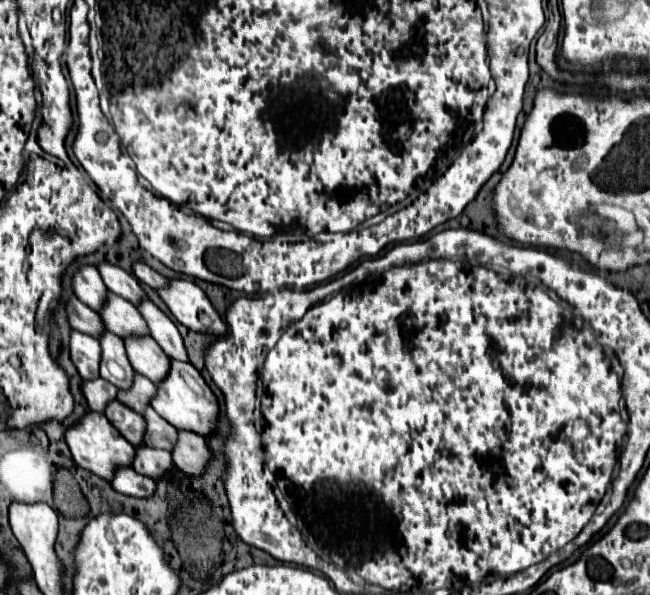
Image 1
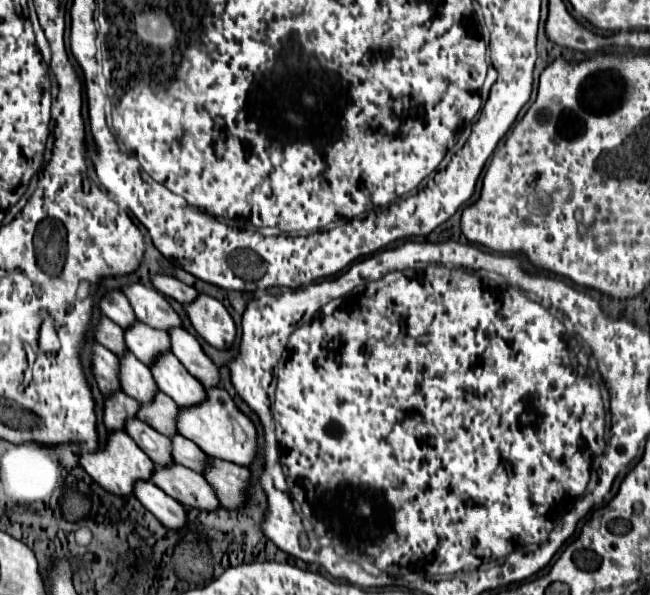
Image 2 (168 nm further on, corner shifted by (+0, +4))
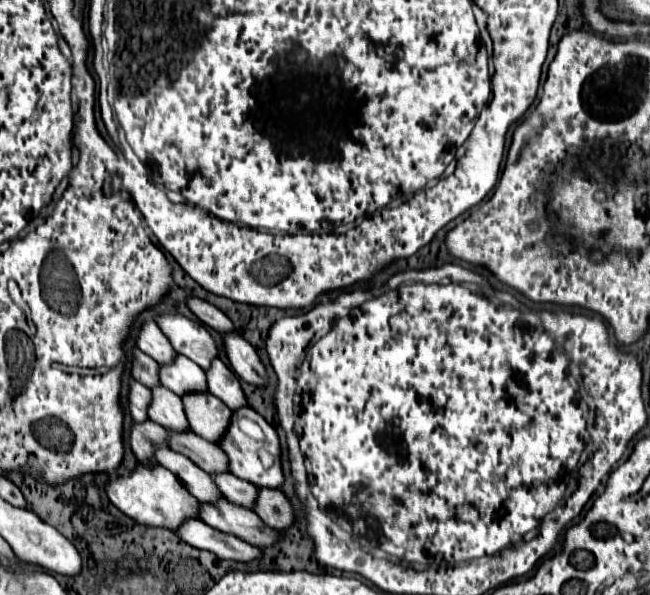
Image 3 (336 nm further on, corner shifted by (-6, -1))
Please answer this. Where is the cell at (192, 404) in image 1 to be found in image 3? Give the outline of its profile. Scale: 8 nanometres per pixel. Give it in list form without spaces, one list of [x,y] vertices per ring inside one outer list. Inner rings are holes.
[[[244,406],[244,408],[240,408],[240,410],[236,410],[236,412],[232,414],[230,426],[228,426],[228,430],[224,432],[222,440],[218,442],[218,446],[220,446],[220,448],[224,450],[224,454],[228,456],[228,470],[230,470],[234,476],[248,480],[248,482],[252,482],[254,486],[266,486],[266,488],[278,488],[278,486],[284,482],[282,468],[280,468],[280,440],[278,440],[278,434],[276,434],[276,430],[274,430],[258,412],[254,412],[250,406]],[[240,416],[246,416],[246,418],[250,418],[250,420],[254,420],[254,422],[260,424],[260,428],[264,430],[264,440],[262,440],[262,442],[256,442],[256,440],[248,438],[248,436],[238,428],[236,420],[238,420]],[[260,450],[266,450],[266,452],[274,458],[274,464],[272,464],[272,466],[266,468],[266,466],[262,464],[262,458],[260,458],[260,454],[258,454]]]

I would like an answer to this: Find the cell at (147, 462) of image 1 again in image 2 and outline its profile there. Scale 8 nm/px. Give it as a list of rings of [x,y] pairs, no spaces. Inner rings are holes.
[[[174,463],[172,467],[156,465],[152,481],[164,493],[172,495],[176,501],[180,501],[186,507],[200,511],[212,511],[220,507],[220,501],[216,501],[216,493],[212,493],[208,481],[204,481],[202,475],[186,469],[180,463]]]

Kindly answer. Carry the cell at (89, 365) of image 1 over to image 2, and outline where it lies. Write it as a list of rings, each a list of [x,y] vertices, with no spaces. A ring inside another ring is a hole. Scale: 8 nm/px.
[[[96,343],[92,361],[94,361],[92,371],[94,371],[94,377],[96,377],[100,391],[104,395],[116,393],[116,389],[120,389],[120,381],[116,381],[116,355],[110,353],[106,347]]]

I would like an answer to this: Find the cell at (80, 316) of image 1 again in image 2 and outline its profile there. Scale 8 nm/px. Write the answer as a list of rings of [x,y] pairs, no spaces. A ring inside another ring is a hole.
[[[102,317],[98,323],[96,341],[106,349],[110,349],[112,353],[116,353],[118,357],[120,357],[120,349],[128,349],[124,347],[124,329],[118,327],[114,321],[110,321],[108,317]]]

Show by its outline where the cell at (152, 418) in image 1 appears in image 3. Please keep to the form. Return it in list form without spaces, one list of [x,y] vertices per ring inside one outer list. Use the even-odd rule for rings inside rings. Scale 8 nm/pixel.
[[[214,472],[210,476],[212,476],[216,488],[226,498],[230,498],[232,502],[242,502],[242,506],[250,508],[250,502],[254,500],[254,490],[256,490],[254,484],[250,484],[250,482],[242,480],[242,478],[236,478],[230,472]]]

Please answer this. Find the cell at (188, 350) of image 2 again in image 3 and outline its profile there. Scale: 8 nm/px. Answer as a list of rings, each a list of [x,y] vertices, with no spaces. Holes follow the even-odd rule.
[[[218,358],[212,360],[210,368],[206,370],[206,382],[208,390],[220,398],[230,410],[238,410],[238,406],[246,406],[246,396],[240,388],[238,376]]]

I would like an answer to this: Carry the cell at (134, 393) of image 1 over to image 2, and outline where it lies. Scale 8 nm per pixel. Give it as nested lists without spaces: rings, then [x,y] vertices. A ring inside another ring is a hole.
[[[160,391],[152,403],[140,407],[138,419],[152,425],[152,429],[156,429],[158,433],[172,437],[172,433],[178,433],[176,409],[178,409],[178,405],[166,393]]]

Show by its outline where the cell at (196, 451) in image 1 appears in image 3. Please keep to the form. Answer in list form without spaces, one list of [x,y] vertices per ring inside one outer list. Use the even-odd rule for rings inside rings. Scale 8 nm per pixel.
[[[258,488],[258,498],[256,498],[252,510],[258,514],[258,518],[266,526],[276,528],[276,530],[288,528],[292,524],[292,520],[294,520],[290,502],[286,500],[286,496],[280,490]]]

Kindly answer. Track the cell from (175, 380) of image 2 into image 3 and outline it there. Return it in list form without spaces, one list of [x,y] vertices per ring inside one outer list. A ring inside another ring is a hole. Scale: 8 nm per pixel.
[[[208,390],[182,394],[182,404],[190,428],[196,434],[202,434],[202,438],[210,438],[210,442],[214,442],[226,428],[226,422],[230,422],[232,410]]]

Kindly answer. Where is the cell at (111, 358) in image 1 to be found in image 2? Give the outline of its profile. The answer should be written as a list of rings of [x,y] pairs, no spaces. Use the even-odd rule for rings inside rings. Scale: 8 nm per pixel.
[[[130,351],[120,359],[120,383],[122,391],[138,403],[152,401],[152,393],[158,389],[156,381],[152,381],[152,373],[148,373],[148,367],[140,363]]]

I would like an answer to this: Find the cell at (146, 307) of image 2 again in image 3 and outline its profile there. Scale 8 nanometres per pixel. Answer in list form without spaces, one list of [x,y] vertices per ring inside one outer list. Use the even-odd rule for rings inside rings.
[[[166,312],[156,316],[156,324],[178,354],[186,354],[204,370],[210,366],[210,358],[216,358],[218,350],[214,338],[200,322],[194,322],[178,312]]]

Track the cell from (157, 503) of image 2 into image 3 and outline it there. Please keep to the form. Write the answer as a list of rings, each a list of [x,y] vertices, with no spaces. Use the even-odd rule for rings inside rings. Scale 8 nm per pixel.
[[[186,518],[174,530],[174,534],[182,542],[188,542],[194,548],[204,548],[204,550],[210,550],[210,552],[218,554],[218,558],[248,562],[248,560],[254,560],[254,558],[260,556],[260,550],[256,546],[250,546],[248,542],[242,542],[240,538],[234,538],[234,534],[218,532],[216,528],[204,524],[202,520]]]

